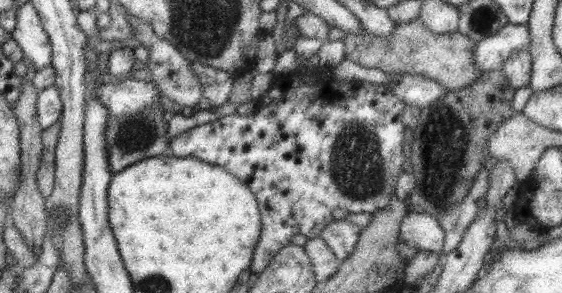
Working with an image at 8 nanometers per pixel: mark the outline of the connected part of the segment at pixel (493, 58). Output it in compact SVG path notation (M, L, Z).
M505 24L492 36L485 36L475 41L473 64L480 72L502 68L502 64L512 52L525 49L528 52L529 29L527 24Z

